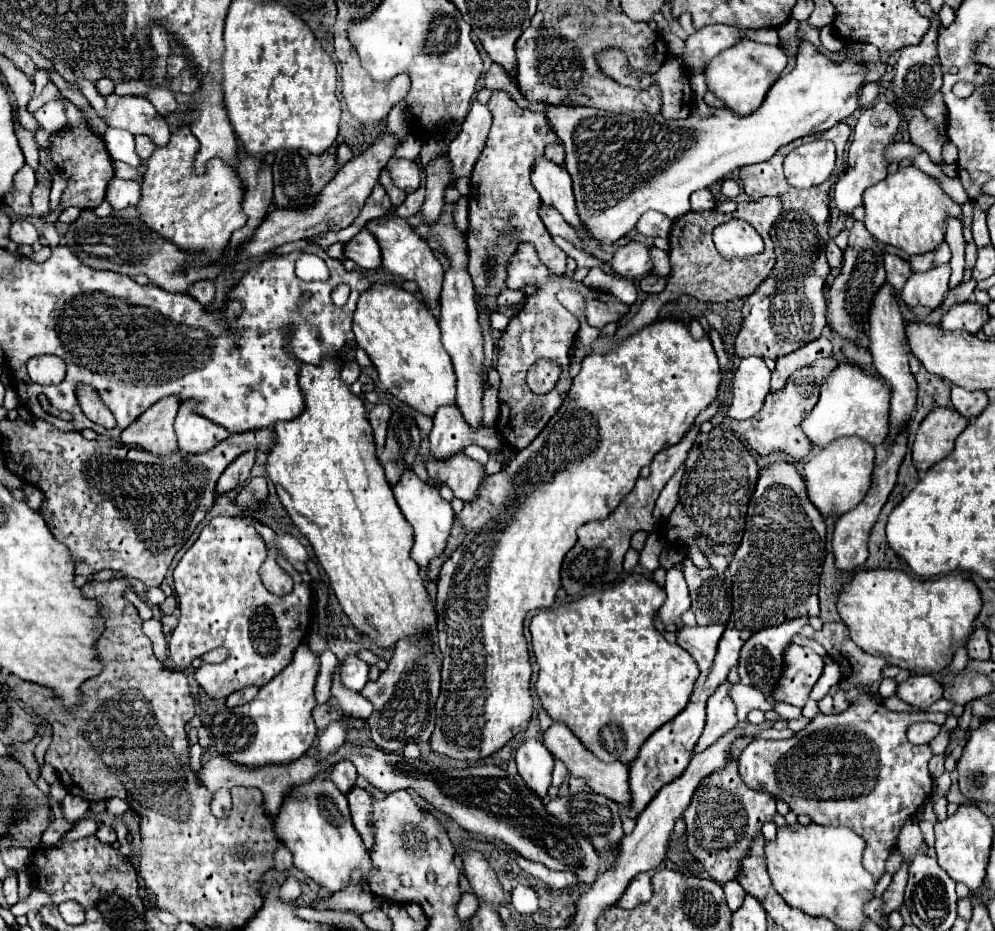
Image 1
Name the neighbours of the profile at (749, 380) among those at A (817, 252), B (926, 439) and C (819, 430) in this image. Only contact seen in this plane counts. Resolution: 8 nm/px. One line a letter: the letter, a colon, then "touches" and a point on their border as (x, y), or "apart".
A: touches (752, 355)
B: apart
C: apart

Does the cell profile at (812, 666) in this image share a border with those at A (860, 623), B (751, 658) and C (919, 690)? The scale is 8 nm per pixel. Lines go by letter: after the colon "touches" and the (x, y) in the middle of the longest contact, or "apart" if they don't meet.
A: apart
B: touches (782, 670)
C: apart

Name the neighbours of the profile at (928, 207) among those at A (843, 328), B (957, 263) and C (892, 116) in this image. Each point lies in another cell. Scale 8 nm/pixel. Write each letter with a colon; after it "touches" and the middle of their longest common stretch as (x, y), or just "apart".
A: touches (872, 234)
B: touches (945, 224)
C: touches (872, 186)

